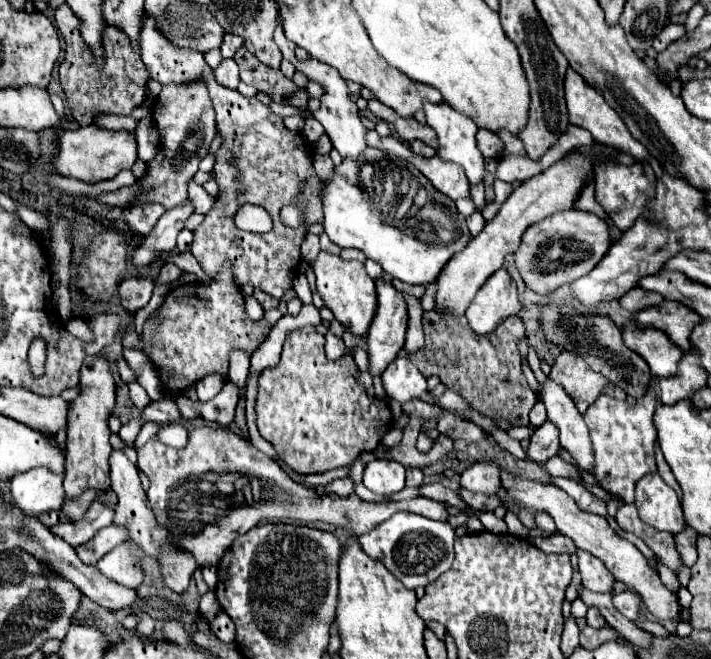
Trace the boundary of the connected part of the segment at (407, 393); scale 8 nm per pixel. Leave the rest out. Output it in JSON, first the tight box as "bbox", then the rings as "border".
{"bbox":[382,356,428,402],"border":[[[402,356],[390,362],[386,372],[382,374],[382,384],[387,396],[400,402],[408,402],[428,392],[426,378],[408,360],[408,356]]]}

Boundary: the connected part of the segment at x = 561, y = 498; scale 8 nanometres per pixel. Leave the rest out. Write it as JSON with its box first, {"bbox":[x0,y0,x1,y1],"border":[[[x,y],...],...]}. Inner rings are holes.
{"bbox":[502,470,682,620],"border":[[[502,470],[502,486],[504,486],[504,490],[508,492],[508,496],[512,500],[516,500],[518,504],[528,506],[532,512],[548,512],[554,518],[556,528],[564,536],[572,538],[578,548],[582,548],[588,554],[600,558],[606,564],[606,568],[614,574],[616,580],[632,586],[640,594],[642,604],[648,608],[648,612],[652,616],[656,616],[658,620],[678,620],[680,618],[682,606],[678,602],[678,594],[670,592],[662,584],[656,568],[652,568],[648,564],[648,560],[644,558],[644,554],[632,542],[628,542],[626,538],[618,536],[612,530],[612,526],[606,522],[604,516],[596,516],[596,514],[580,510],[576,506],[576,502],[562,488],[558,488],[558,486],[546,486],[546,484],[530,482],[530,480],[524,480],[524,478],[516,478],[516,476],[508,474],[506,470]]]}

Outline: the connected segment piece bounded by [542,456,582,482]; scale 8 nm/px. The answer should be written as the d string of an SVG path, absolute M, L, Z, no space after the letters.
M558 456L550 458L546 464L542 464L542 468L548 470L552 476L564 476L564 478L570 478L570 480L574 480L574 482L582 482L582 476L578 474L576 466L572 466L570 462L564 462L564 460L558 458Z

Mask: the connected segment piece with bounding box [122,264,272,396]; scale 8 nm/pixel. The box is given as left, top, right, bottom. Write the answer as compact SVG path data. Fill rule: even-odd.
M224 264L210 282L192 282L172 288L156 312L144 322L140 336L134 324L128 322L122 344L124 348L140 348L152 360L164 396L180 396L208 374L218 374L226 382L230 352L238 348L252 354L266 340L270 330L272 324L264 318L248 318L232 266Z

